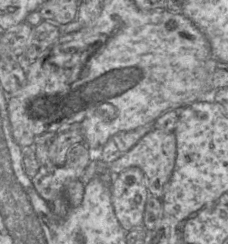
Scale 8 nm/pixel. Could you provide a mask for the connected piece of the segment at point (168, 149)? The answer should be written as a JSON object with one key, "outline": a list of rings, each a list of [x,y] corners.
{"outline":[[[152,129],[148,132],[140,141],[128,152],[122,154],[118,159],[111,163],[105,163],[102,160],[92,160],[80,181],[83,185],[86,185],[93,178],[96,178],[98,169],[102,167],[108,167],[110,172],[114,175],[118,175],[130,167],[138,167],[145,174],[147,181],[147,188],[150,195],[162,199],[166,186],[168,185],[171,176],[173,174],[177,155],[177,142],[174,132],[164,132],[159,129]]]}

